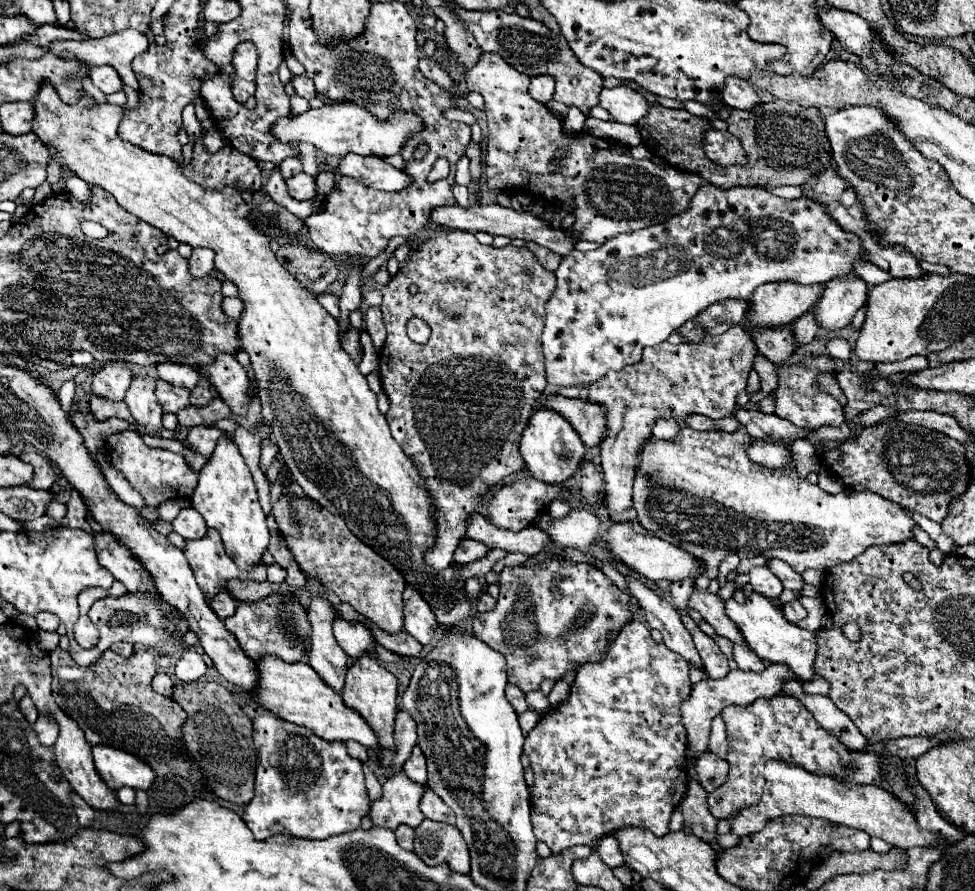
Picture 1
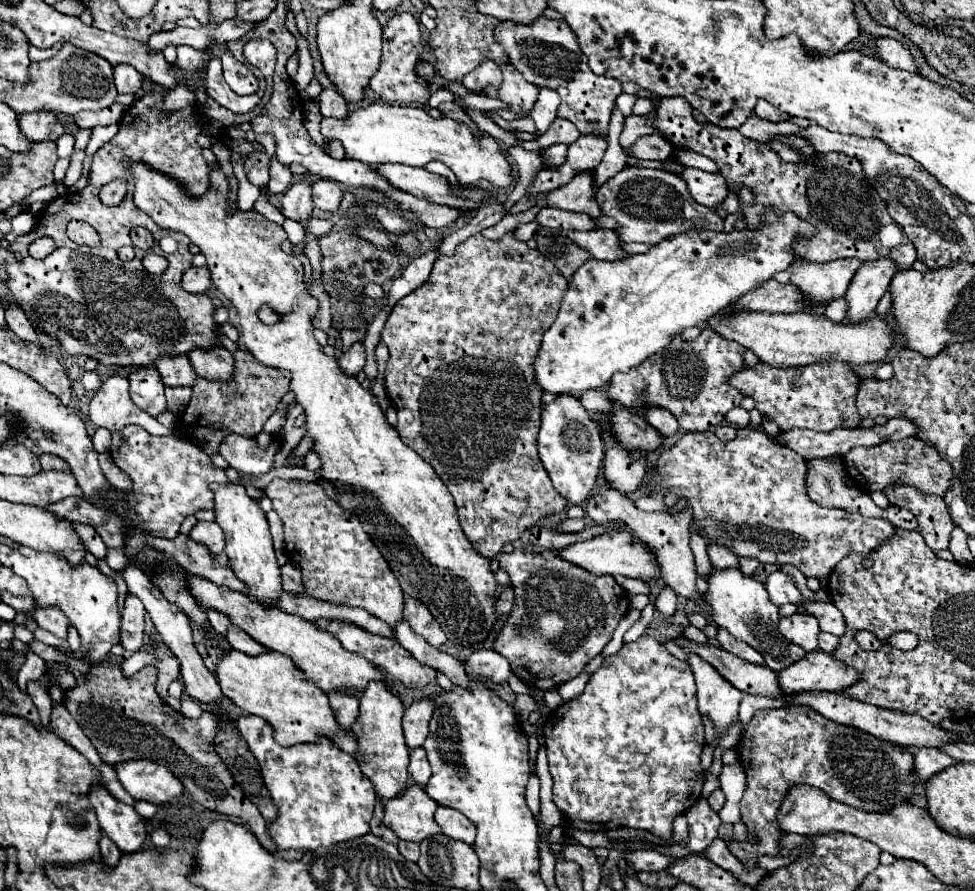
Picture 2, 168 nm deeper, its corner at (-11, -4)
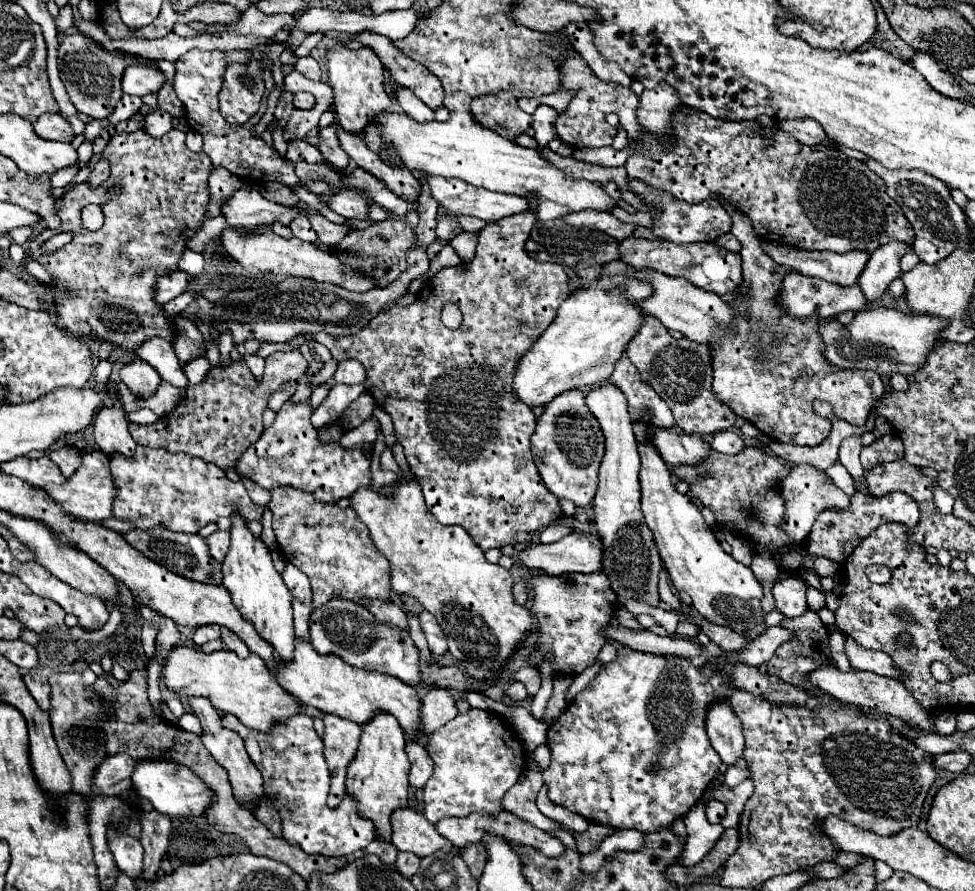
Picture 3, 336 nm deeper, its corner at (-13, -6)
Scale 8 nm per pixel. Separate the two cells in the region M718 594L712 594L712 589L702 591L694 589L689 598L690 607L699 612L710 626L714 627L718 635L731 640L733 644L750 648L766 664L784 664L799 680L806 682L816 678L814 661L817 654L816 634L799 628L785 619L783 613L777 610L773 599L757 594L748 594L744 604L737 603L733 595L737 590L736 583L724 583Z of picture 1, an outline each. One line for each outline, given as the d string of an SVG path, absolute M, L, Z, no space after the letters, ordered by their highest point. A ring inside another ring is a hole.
M724 583L719 588L718 597L724 600L726 615L740 628L743 638L748 641L749 648L766 664L784 664L799 680L806 682L816 678L814 661L817 654L816 634L812 631L799 628L785 619L783 613L777 610L773 599L757 594L748 594L744 604L737 603L733 595L737 590L736 583Z
M694 589L689 600L690 607L699 612L718 635L728 638L733 644L749 648L748 641L740 633L740 628L737 628L737 624L726 615L724 600L718 597L718 594L712 594L712 589Z

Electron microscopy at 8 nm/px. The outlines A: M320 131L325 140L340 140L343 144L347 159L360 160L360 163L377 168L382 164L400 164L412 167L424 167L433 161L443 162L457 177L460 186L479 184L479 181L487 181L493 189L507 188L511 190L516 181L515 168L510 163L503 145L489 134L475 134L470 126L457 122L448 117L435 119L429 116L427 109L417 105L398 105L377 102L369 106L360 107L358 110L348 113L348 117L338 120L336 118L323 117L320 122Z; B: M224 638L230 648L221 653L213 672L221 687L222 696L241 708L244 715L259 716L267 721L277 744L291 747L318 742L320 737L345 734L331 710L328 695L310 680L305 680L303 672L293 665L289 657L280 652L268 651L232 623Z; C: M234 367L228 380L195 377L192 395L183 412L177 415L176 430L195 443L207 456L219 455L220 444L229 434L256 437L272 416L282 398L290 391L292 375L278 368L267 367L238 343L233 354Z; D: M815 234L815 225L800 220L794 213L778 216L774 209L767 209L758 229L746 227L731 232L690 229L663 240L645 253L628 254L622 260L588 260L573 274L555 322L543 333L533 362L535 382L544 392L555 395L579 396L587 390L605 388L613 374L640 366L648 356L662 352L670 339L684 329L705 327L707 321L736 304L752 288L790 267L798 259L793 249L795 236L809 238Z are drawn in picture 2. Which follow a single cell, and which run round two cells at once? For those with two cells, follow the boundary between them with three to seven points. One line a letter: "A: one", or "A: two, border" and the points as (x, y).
A: one
B: two, border (229, 649), (239, 649), (249, 655), (267, 651)
C: one
D: one

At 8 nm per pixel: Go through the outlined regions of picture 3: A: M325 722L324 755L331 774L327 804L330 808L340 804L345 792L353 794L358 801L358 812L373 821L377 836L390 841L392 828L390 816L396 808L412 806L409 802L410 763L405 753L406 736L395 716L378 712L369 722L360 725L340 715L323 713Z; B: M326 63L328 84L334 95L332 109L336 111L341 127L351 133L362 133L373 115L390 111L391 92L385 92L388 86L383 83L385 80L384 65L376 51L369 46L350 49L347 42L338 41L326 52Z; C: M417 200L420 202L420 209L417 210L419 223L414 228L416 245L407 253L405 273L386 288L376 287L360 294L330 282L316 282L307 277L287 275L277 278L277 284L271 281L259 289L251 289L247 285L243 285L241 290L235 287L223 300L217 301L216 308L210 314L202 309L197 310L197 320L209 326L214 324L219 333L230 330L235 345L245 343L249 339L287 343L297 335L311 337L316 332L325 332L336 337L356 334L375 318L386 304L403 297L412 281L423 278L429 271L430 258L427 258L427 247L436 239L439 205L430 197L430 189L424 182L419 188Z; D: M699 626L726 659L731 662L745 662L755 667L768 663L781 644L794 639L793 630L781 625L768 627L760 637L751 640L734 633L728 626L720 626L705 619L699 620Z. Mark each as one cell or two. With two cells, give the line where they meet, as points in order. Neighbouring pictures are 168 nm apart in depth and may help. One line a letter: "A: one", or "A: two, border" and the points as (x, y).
A: two, border (362, 725), (357, 747), (346, 771), (346, 791)
B: one
C: one
D: two, border (748, 640), (744, 648), (739, 652), (725, 652), (723, 654)

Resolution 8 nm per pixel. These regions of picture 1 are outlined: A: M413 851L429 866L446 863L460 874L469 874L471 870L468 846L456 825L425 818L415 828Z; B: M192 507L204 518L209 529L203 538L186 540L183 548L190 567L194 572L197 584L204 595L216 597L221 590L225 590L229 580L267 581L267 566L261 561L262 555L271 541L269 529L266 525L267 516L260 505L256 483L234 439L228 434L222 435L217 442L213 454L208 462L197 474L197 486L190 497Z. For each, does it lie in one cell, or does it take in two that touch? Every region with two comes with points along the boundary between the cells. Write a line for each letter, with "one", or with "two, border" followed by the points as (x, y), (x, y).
A: one
B: two, border (209, 527), (217, 531), (224, 550), (238, 567), (247, 569), (261, 561)

